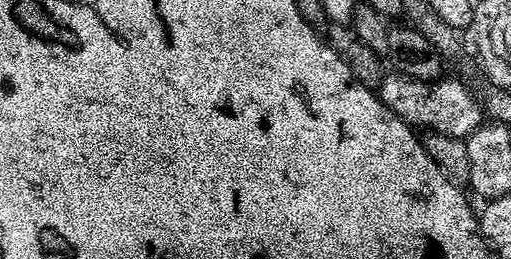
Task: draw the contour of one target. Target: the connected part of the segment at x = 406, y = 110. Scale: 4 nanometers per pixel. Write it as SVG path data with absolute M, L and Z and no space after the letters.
M390 73L376 90L378 100L395 111L405 123L415 129L439 131L448 137L465 139L484 122L484 108L476 97L458 79L439 77L433 81L409 79L401 73Z

